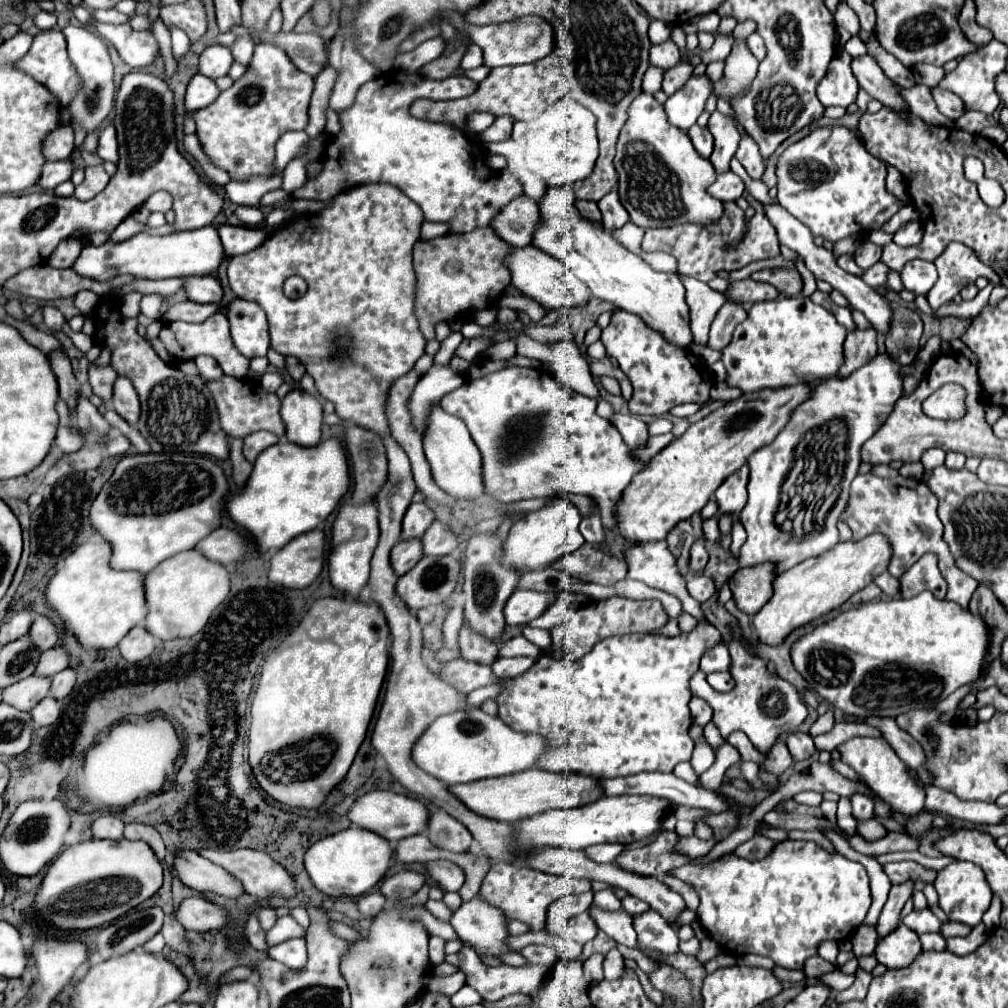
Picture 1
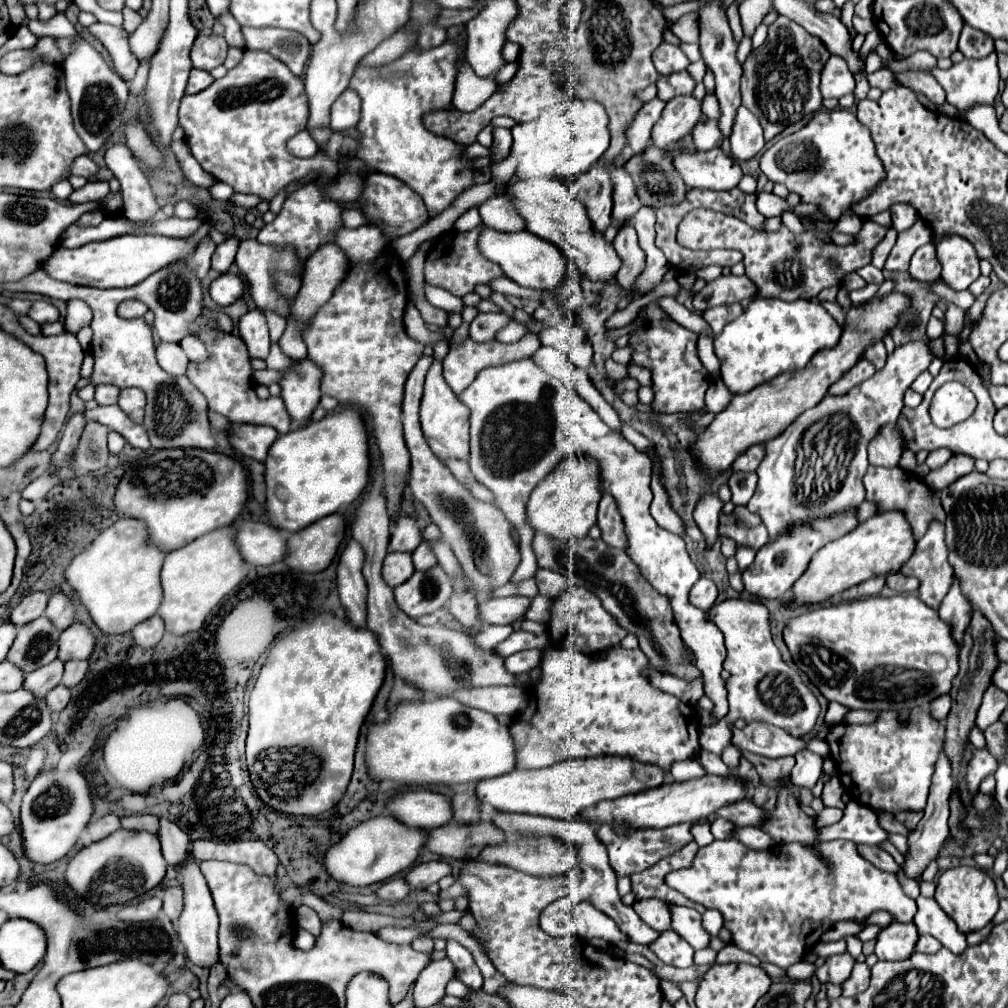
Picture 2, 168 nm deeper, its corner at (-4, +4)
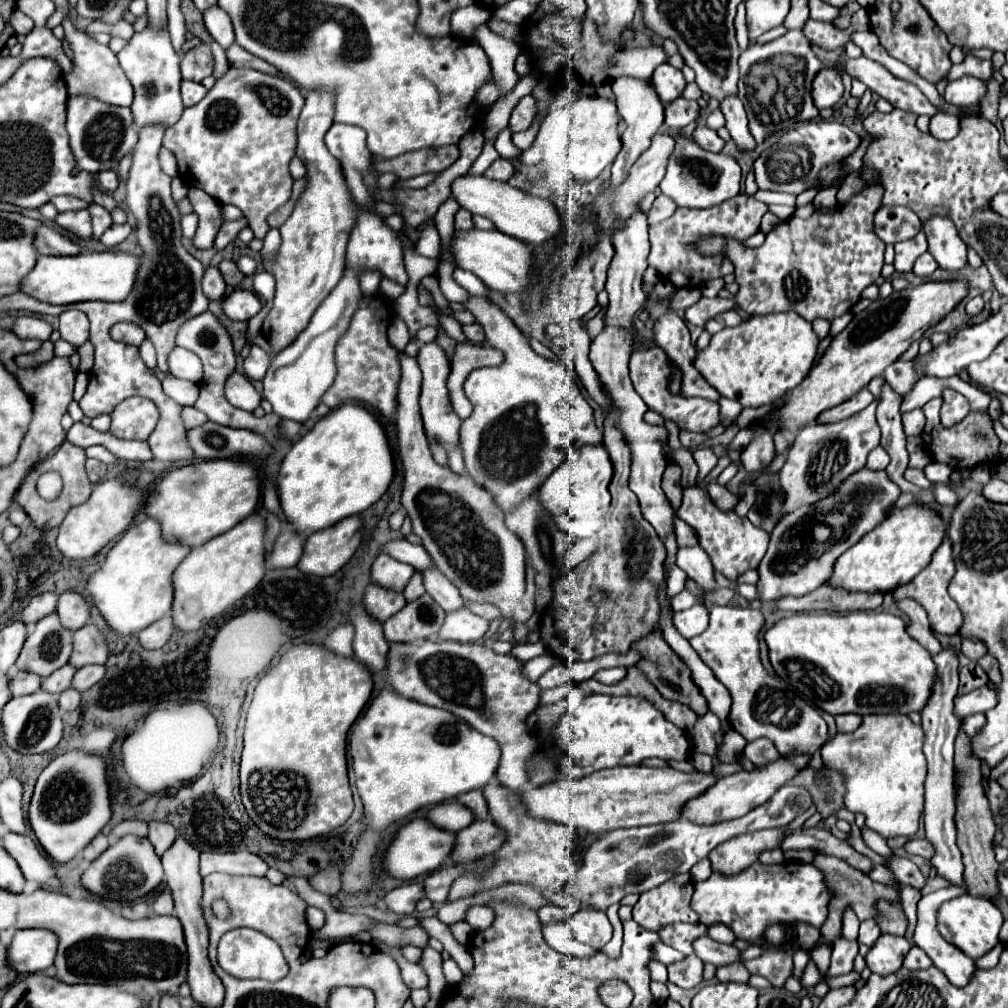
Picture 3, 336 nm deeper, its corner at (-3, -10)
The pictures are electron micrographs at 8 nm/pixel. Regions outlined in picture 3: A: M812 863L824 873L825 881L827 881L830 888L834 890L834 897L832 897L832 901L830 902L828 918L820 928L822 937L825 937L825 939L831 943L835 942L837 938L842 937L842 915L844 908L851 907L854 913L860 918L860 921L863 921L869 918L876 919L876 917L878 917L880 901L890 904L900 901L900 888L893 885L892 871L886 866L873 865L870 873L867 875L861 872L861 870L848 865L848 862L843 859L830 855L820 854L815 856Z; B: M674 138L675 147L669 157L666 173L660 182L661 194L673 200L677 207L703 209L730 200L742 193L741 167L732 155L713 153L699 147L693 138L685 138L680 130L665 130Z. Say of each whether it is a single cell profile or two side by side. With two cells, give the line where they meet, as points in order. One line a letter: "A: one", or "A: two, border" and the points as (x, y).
A: two, border (868, 874), (877, 882), (892, 885)
B: one

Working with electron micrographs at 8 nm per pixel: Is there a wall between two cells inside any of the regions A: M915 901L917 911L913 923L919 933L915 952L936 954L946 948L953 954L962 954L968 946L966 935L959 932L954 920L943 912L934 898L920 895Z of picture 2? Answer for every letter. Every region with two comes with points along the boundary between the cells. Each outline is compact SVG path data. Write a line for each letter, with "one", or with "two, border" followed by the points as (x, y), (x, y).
A: two, border (919, 935), (932, 935), (943, 947)

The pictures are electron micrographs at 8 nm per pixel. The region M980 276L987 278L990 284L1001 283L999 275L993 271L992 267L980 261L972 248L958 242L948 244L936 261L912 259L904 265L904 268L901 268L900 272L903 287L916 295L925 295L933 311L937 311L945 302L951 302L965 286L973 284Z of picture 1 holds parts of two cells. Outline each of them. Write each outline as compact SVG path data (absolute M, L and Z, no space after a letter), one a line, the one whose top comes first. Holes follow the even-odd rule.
M951 242L935 261L938 281L925 298L933 311L942 304L951 302L965 286L973 284L978 277L985 277L992 283L1001 283L992 267L986 266L974 250L962 243Z
M921 258L912 259L901 268L900 278L906 290L916 295L926 295L938 281L935 261L930 262Z

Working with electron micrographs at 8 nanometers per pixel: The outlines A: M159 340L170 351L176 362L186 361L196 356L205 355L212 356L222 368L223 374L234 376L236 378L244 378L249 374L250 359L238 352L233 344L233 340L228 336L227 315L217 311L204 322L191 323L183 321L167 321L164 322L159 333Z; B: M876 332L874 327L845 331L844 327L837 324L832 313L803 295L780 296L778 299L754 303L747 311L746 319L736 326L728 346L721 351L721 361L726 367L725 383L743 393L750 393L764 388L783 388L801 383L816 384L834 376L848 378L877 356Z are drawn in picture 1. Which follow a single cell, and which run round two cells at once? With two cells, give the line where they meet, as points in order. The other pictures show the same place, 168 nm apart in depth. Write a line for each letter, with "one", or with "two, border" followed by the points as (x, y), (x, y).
A: one
B: two, border (847, 332), (842, 344), (843, 362), (838, 368), (837, 375)

